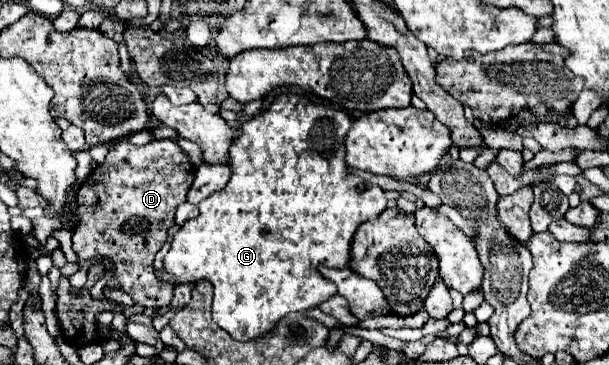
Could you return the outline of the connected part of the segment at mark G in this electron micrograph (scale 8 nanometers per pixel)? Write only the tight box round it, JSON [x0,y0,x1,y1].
[164,95,386,341]

